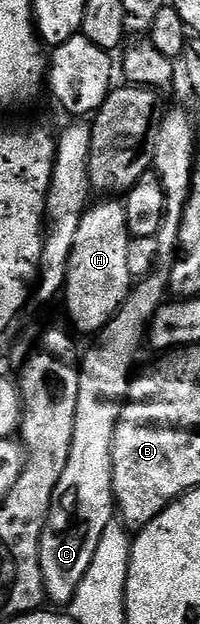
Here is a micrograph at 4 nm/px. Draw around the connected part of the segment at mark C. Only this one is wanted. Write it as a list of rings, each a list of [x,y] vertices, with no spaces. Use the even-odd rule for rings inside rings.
[[[166,272],[151,273],[140,283],[140,285],[138,282],[128,295],[127,302],[115,312],[115,318],[101,331],[101,336],[98,338],[100,341],[97,342],[84,357],[82,354],[81,360],[78,362],[79,386],[77,387],[77,415],[75,416],[75,422],[73,423],[73,443],[69,447],[69,463],[65,463],[65,471],[61,471],[61,479],[57,479],[57,487],[53,487],[53,503],[49,507],[49,515],[43,524],[41,543],[39,544],[39,563],[41,565],[41,575],[43,576],[43,592],[46,600],[50,602],[50,604],[51,601],[55,604],[52,606],[70,606],[71,600],[77,595],[77,587],[81,583],[81,579],[85,579],[85,571],[89,571],[89,563],[93,563],[93,551],[97,551],[97,543],[101,541],[101,535],[105,531],[105,527],[112,524],[113,518],[116,516],[115,493],[111,489],[111,484],[113,483],[113,475],[111,474],[111,440],[113,439],[113,431],[117,425],[119,410],[122,409],[125,404],[125,398],[128,396],[129,388],[133,380],[131,368],[135,365],[135,356],[139,353],[139,344],[144,344],[147,326],[151,324],[151,317],[159,310],[159,306],[164,304],[165,296],[163,297],[163,292],[166,294],[168,289],[169,277]]]

